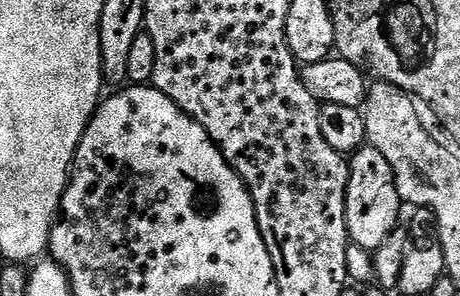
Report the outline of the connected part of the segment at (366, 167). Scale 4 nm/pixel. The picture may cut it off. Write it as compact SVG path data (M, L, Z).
M370 146L360 148L350 157L349 163L351 173L345 202L348 237L354 247L356 244L359 248L378 250L387 241L391 231L401 224L401 201L395 185L395 171L389 166L389 162L385 162L385 154Z

